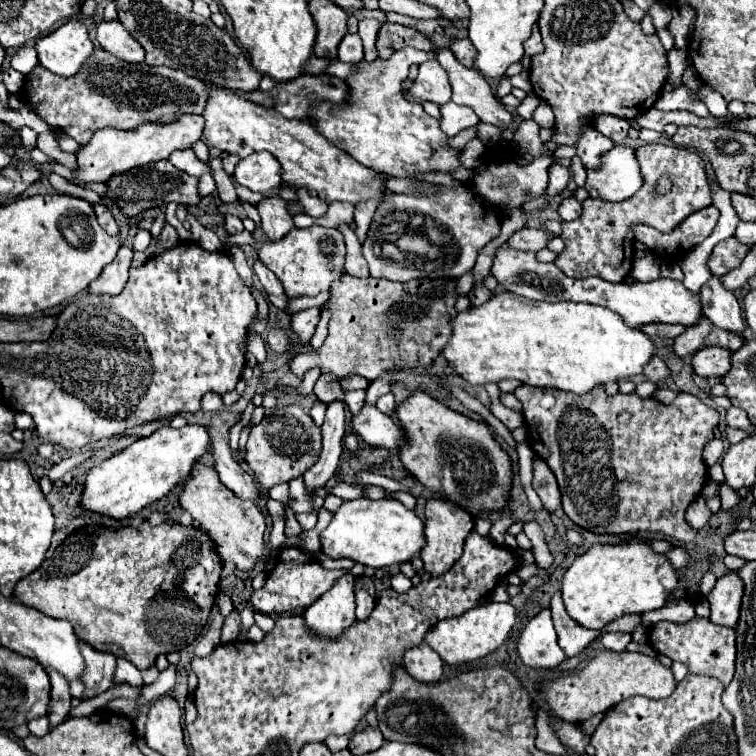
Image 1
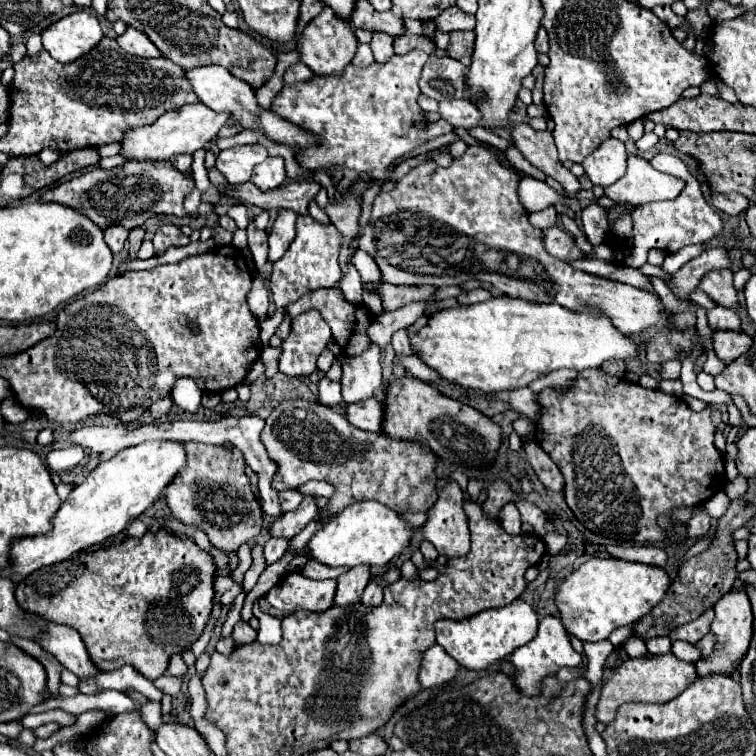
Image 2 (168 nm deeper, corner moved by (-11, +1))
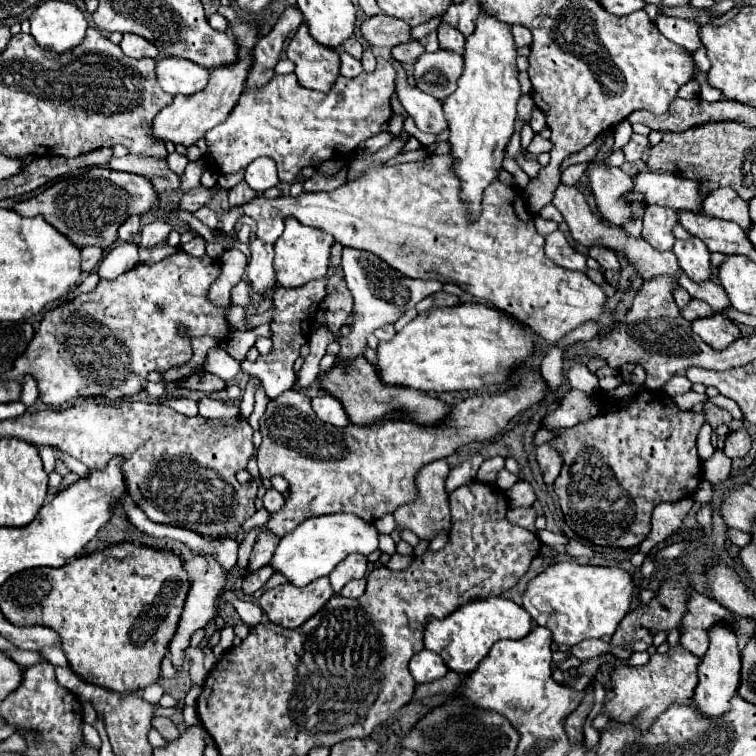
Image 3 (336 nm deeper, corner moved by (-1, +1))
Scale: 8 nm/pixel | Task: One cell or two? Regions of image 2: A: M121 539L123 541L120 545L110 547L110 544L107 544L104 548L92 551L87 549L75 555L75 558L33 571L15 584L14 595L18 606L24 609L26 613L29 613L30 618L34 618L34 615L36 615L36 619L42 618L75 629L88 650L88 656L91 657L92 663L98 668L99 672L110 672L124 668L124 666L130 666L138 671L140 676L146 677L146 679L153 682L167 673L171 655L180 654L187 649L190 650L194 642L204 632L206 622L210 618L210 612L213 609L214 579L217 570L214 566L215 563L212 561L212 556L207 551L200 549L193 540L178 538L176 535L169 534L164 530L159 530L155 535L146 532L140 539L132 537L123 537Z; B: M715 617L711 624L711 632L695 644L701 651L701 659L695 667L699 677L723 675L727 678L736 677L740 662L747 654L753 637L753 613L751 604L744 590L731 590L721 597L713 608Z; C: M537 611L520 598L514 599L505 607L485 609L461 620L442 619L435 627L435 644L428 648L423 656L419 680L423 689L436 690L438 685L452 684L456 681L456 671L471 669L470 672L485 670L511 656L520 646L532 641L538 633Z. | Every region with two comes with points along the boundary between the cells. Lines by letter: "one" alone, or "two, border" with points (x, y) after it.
A: one
B: two, border (711, 631), (713, 640), (712, 652), (705, 658), (701, 658)
C: two, border (435, 644), (439, 644), (458, 663), (460, 669)

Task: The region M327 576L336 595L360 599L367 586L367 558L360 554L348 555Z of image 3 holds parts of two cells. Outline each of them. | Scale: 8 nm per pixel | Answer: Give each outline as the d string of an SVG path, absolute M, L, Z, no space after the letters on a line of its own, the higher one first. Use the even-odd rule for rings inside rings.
M360 554L348 555L327 576L335 594L340 595L346 583L367 576L367 558L365 555Z
M367 578L353 580L344 585L340 596L349 599L360 599L364 595L367 586Z

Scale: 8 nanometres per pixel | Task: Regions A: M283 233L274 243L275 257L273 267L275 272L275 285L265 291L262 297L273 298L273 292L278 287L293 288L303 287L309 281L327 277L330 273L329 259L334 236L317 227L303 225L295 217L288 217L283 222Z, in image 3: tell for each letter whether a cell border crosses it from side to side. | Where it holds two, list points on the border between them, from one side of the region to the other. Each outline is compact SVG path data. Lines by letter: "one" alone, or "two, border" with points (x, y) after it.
A: one

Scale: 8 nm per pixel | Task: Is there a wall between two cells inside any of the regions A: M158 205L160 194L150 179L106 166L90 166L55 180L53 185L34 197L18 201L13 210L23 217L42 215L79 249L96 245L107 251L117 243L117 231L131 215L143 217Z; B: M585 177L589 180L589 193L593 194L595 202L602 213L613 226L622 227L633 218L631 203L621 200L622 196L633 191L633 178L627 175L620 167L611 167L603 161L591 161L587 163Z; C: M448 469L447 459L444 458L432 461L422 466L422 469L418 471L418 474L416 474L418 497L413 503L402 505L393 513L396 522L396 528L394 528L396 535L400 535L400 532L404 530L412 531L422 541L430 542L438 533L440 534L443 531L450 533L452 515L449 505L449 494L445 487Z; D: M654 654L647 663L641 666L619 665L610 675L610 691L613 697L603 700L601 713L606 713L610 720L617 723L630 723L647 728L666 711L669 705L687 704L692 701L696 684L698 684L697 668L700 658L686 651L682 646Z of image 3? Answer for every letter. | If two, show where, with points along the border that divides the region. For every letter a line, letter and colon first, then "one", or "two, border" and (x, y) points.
A: one
B: one
C: one
D: one

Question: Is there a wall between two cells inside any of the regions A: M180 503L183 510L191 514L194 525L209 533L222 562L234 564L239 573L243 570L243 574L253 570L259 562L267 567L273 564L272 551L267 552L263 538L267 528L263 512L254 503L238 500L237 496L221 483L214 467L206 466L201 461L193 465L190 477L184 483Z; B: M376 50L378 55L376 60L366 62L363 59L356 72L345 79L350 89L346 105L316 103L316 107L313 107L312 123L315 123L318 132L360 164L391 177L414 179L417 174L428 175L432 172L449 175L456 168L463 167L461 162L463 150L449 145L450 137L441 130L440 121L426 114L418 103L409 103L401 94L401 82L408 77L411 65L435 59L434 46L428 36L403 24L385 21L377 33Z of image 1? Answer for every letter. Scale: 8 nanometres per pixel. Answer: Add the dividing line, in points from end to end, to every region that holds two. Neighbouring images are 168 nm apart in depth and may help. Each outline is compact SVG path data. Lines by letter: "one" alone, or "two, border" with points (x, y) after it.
A: one
B: two, border (432, 50), (425, 51), (411, 46), (400, 46), (385, 59), (377, 57)

